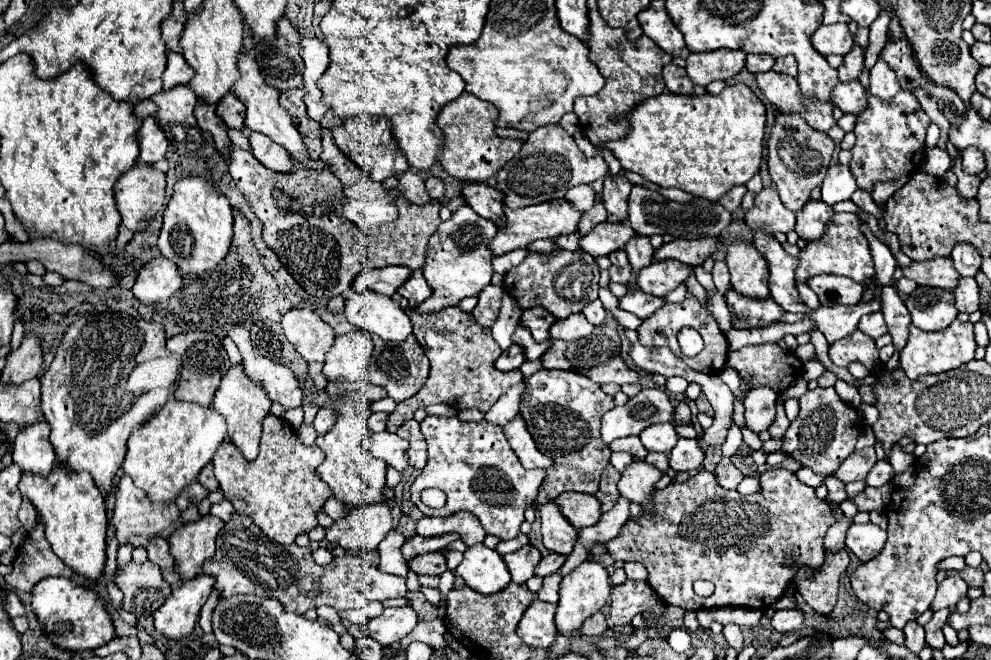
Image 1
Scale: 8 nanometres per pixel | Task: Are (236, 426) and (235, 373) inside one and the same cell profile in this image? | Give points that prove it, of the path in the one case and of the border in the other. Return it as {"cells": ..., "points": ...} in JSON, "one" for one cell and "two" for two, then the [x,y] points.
{"cells":"one","points":[[237,400]]}

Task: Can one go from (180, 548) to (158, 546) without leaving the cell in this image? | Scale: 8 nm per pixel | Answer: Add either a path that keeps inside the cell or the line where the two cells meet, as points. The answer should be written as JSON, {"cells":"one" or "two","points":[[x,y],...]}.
{"cells":"two","points":[[167,536],[167,542],[170,546],[169,552],[171,553],[171,556],[174,558],[176,571],[181,575],[182,581]]}

